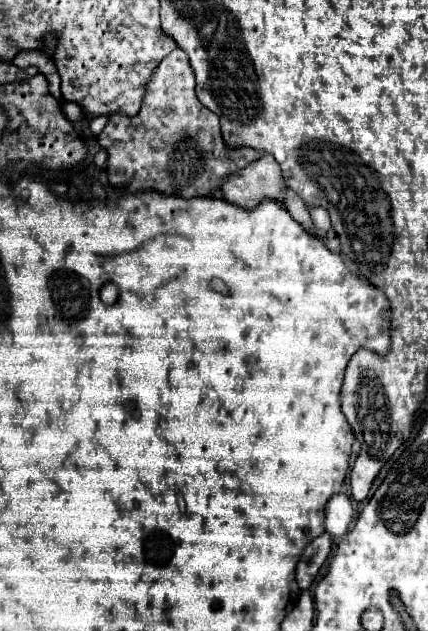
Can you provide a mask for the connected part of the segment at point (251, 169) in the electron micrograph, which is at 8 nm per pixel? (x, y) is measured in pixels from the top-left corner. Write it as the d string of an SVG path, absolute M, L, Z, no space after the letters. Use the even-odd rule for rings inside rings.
M269 153L251 161L247 167L241 169L241 173L227 175L221 181L223 197L247 209L253 209L263 199L283 201L283 187L285 183L281 177L281 169L277 169L277 163Z

